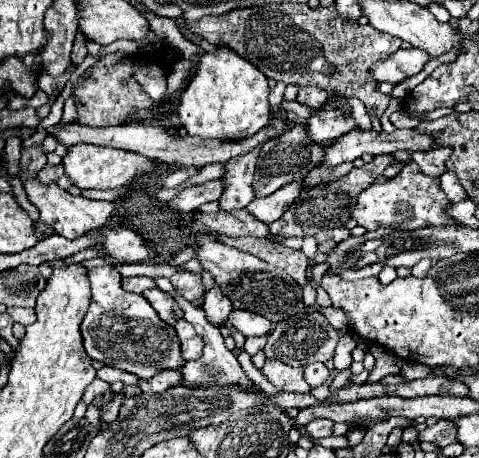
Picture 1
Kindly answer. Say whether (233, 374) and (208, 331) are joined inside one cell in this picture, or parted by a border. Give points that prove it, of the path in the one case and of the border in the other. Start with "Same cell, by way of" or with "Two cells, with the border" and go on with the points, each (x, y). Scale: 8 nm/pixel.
Same cell, by way of (218, 353)

